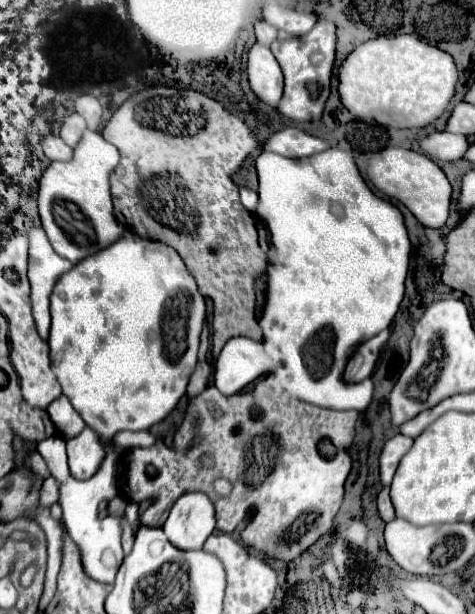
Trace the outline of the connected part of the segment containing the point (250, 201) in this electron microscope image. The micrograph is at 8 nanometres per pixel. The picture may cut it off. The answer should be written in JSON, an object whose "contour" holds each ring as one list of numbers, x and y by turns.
{"contour":[[240,188,240,198,242,198,242,204,246,206,246,210,250,210,250,212,254,212,256,210,256,202,258,202,258,194,254,192,254,190,250,190,250,188]]}

